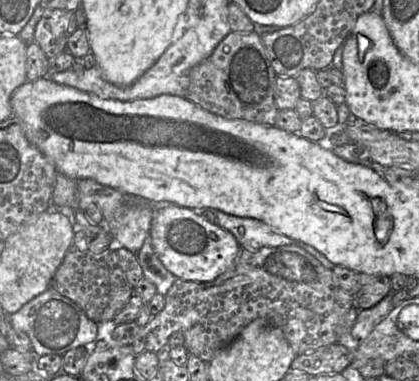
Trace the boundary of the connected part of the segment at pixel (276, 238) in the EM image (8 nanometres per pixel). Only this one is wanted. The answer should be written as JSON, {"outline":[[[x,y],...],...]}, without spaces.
{"outline":[[[214,210],[214,214],[217,225],[235,236],[241,250],[293,245],[314,256],[325,268],[332,270],[335,267],[332,262],[312,246],[283,235],[261,220],[233,216],[219,210]]]}

